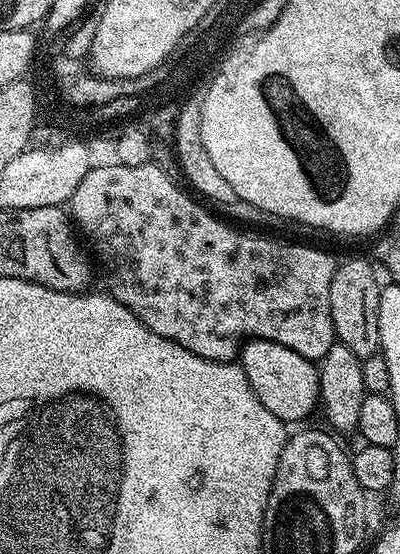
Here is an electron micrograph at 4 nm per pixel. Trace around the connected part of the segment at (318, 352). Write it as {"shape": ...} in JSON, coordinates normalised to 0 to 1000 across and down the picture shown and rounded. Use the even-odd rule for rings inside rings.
{"shape":[[[288,294],[248,298],[223,305],[218,316],[205,323],[205,330],[195,330],[175,365],[175,390],[195,408],[198,419],[208,426],[210,421],[220,426],[223,439],[240,448],[240,457],[250,462],[263,489],[270,491],[268,527],[288,543],[313,551],[358,587],[375,590],[375,597],[385,597],[385,605],[405,605],[405,612],[425,612],[505,648],[575,653],[593,650],[613,612],[705,619],[705,626],[725,626],[725,634],[745,634],[745,641],[755,641],[783,655],[805,650],[825,634],[825,626],[843,621],[835,583],[825,576],[825,511],[835,504],[835,489],[845,477],[843,466],[830,466],[815,451],[788,449],[780,442],[718,442],[710,435],[678,435],[670,428],[638,428],[630,421],[578,413],[568,406],[568,403],[573,404],[568,397],[560,401],[548,399],[540,392],[528,392],[508,377],[513,372],[498,361],[478,363],[390,300],[390,294],[373,294],[355,301],[315,301]]]}

